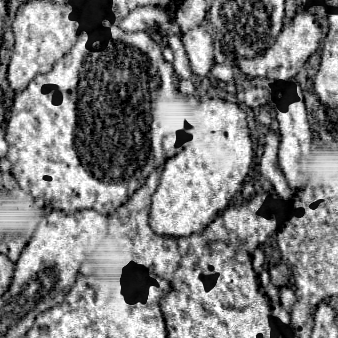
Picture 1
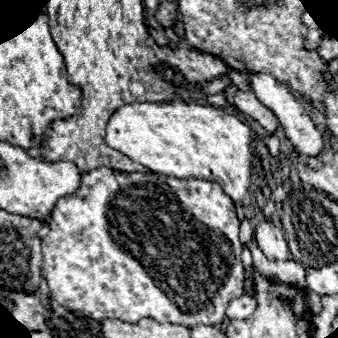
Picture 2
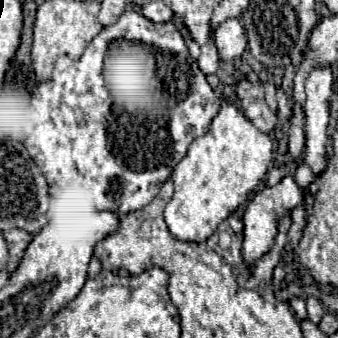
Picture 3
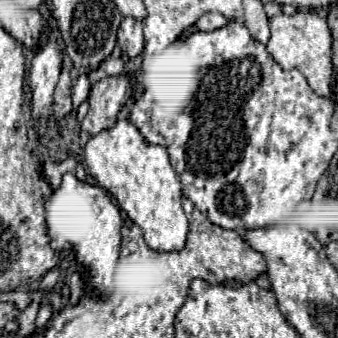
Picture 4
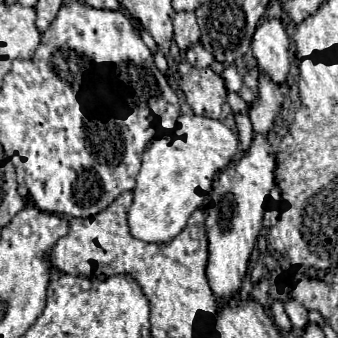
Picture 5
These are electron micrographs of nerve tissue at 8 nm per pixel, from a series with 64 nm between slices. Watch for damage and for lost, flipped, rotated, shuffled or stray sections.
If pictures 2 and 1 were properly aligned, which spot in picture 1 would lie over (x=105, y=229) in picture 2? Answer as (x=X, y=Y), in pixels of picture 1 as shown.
(x=82, y=162)

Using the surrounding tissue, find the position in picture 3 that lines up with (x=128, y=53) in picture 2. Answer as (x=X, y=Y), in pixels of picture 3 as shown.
(x=242, y=274)

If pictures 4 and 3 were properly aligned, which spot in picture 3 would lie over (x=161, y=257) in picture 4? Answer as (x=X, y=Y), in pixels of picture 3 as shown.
(x=193, y=253)

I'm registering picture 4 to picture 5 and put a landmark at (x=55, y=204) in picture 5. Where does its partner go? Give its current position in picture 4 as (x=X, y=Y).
(x=267, y=218)

